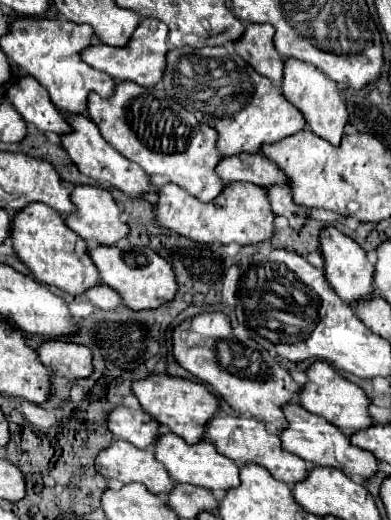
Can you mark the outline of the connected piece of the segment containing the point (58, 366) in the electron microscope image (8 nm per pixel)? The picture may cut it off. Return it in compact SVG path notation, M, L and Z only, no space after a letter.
M49 339L37 349L37 353L41 363L61 377L69 375L67 379L85 379L93 373L93 355L89 347L71 341Z

